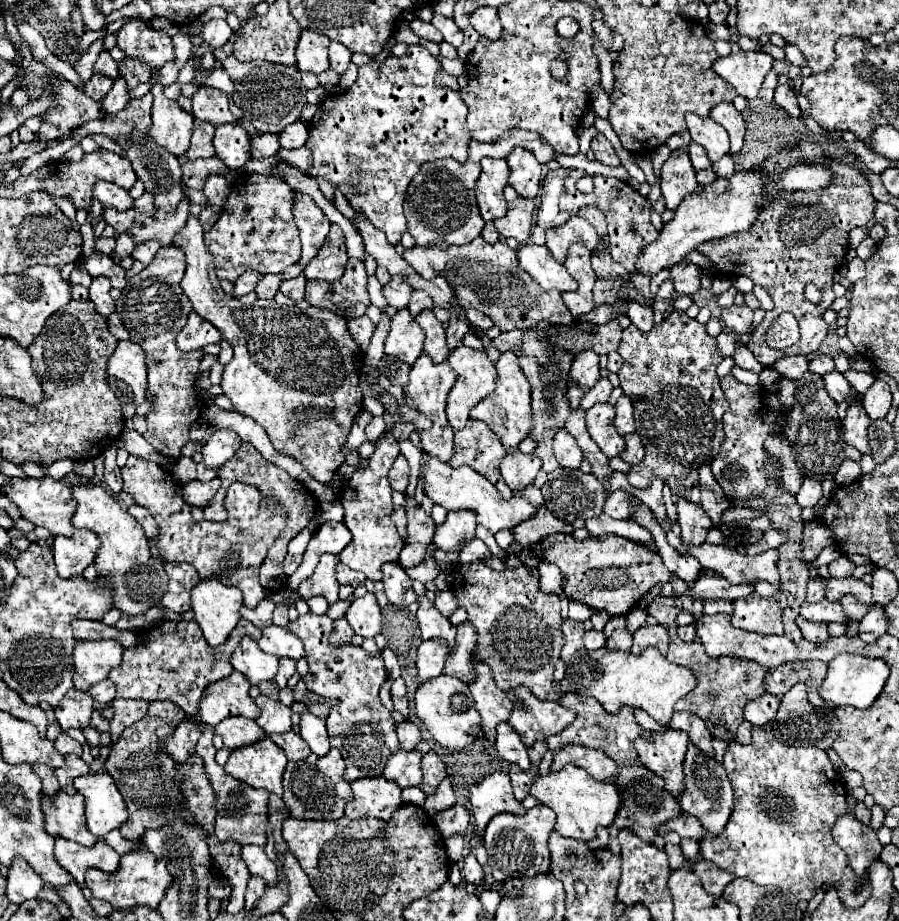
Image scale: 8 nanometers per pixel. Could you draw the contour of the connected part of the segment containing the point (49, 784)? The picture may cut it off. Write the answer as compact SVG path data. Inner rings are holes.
M33 765L33 771L35 771L35 773L41 777L41 781L43 781L43 793L45 793L45 797L55 799L57 791L59 791L59 783L57 783L57 777L55 777L53 769L51 769L51 767L45 767L45 765Z

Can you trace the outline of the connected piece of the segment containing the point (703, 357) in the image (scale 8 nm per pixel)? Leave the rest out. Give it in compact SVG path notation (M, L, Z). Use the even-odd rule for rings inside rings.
M671 311L661 325L653 327L649 333L641 333L635 325L629 325L623 331L619 345L619 355L623 357L623 367L619 369L621 389L633 401L637 435L641 437L647 455L641 463L633 465L627 481L635 489L647 489L651 479L669 477L685 479L691 471L697 471L701 465L711 465L719 453L723 441L723 423L721 417L727 411L727 399L721 391L719 377L715 373L721 363L721 355L715 347L715 339L705 333L705 325L697 323L683 311Z

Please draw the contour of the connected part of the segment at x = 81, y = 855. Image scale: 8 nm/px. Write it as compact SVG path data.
M55 839L55 859L67 873L71 873L79 887L83 887L87 869L115 873L121 855L117 857L117 851L103 841L99 841L95 847L85 847L67 839Z

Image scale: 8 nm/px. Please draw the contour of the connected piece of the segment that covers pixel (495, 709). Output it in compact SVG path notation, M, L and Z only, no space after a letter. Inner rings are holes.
M475 663L475 671L477 671L477 679L469 685L469 689L475 697L477 711L483 717L483 735L491 745L495 745L495 727L497 723L509 721L513 703L511 699L507 699L505 691L501 691L495 685L489 665Z

